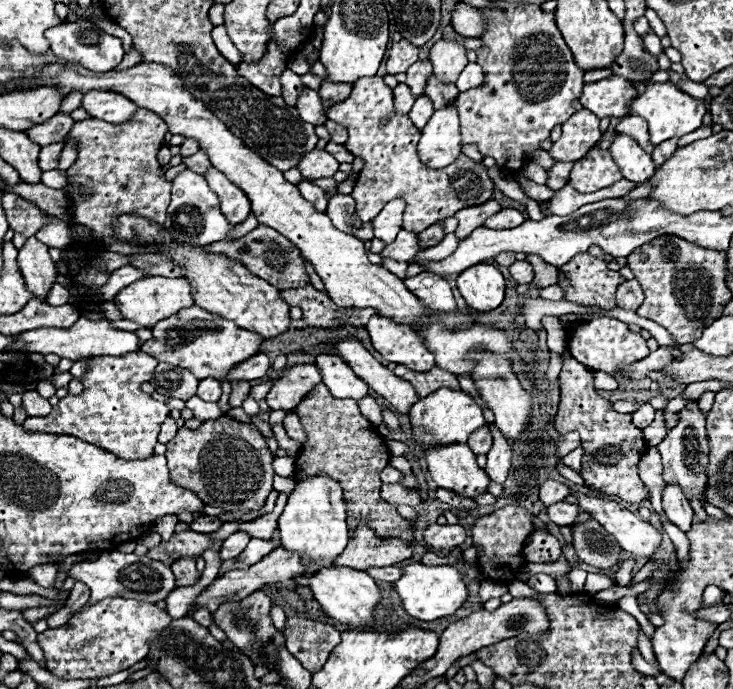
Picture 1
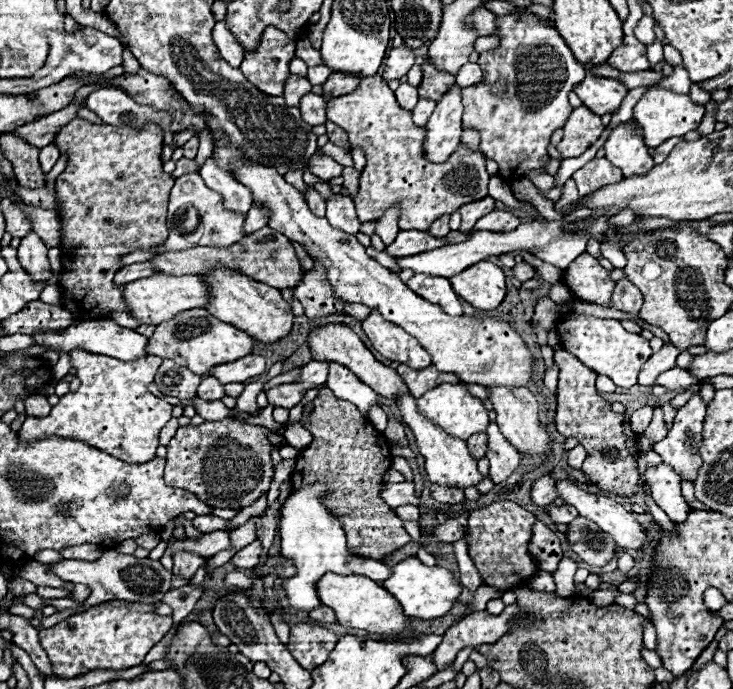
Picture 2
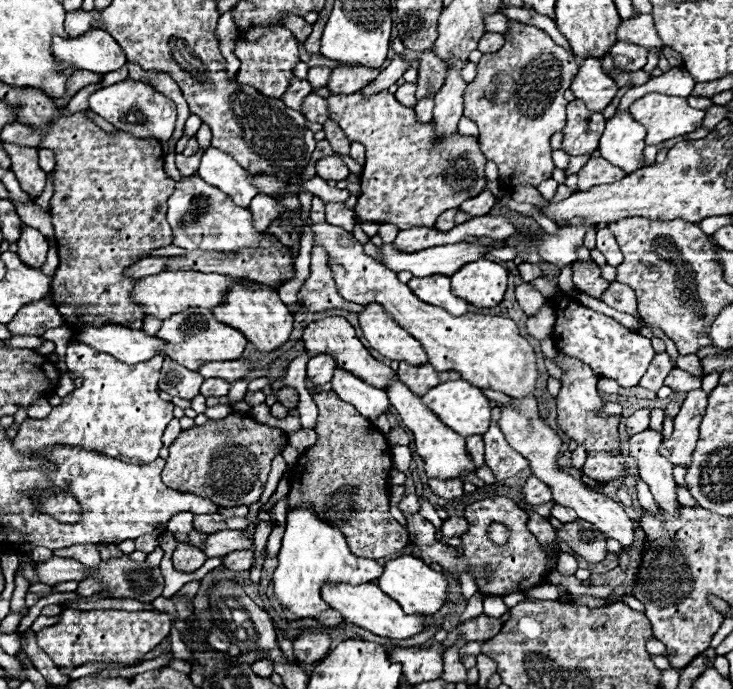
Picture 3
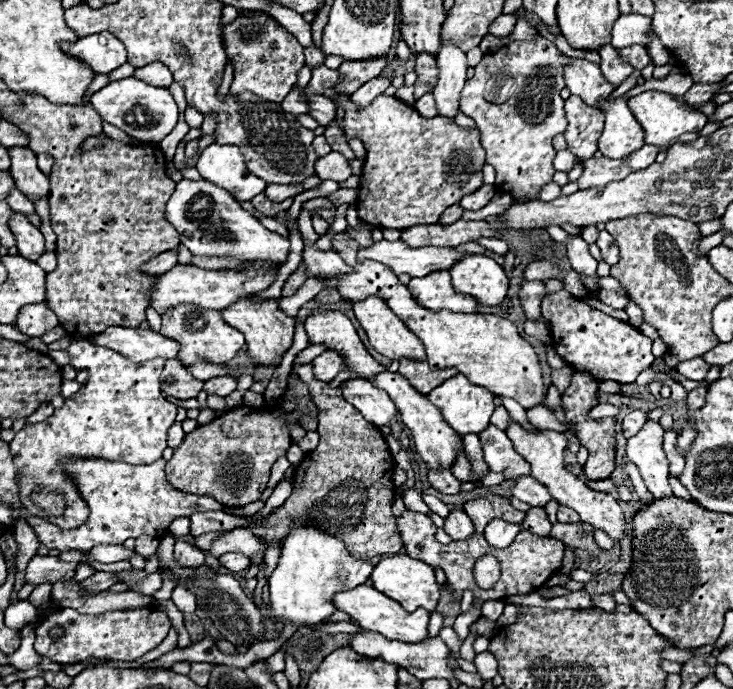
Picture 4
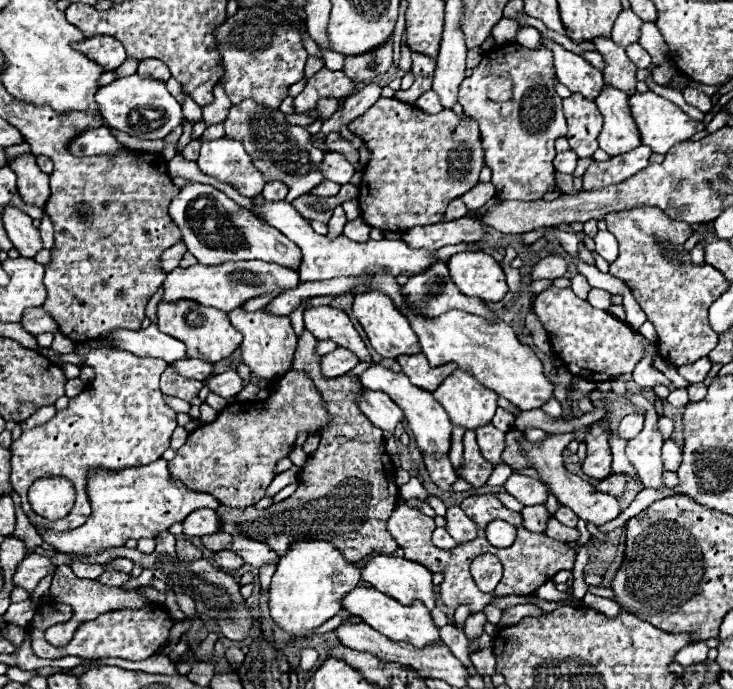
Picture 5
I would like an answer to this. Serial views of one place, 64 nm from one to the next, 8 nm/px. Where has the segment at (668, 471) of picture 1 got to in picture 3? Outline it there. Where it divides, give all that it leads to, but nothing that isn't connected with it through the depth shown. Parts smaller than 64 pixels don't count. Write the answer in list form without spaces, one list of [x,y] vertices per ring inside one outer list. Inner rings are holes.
[[[692,390],[688,392],[678,416],[674,418],[674,434],[670,440],[660,444],[660,454],[666,456],[672,464],[690,466],[692,452],[698,440],[698,424],[706,408],[706,392]]]

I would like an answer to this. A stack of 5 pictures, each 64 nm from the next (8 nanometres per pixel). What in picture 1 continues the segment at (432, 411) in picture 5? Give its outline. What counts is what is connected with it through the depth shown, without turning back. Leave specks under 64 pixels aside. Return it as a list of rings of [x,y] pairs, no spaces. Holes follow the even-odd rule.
[[[466,444],[426,446],[424,456],[430,478],[440,488],[454,490],[456,494],[468,498],[476,496],[478,492],[486,492],[490,478],[482,468],[478,468],[476,456]]]

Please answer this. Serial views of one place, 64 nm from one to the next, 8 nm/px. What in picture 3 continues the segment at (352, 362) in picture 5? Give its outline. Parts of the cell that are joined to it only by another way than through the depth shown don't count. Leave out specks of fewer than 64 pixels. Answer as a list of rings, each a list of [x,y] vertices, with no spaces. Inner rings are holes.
[[[320,354],[308,360],[308,376],[316,382],[316,384],[326,384],[332,380],[334,370],[336,370],[336,362],[332,360],[332,356],[328,354]]]

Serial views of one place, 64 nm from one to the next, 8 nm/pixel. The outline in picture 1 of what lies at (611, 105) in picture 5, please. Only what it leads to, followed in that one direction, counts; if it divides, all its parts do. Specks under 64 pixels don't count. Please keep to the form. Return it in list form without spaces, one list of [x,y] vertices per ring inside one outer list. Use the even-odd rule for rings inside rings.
[[[616,134],[616,138],[610,144],[610,156],[622,170],[626,180],[632,180],[636,184],[644,184],[652,172],[656,170],[656,164],[652,162],[652,156],[644,152],[634,138],[628,138],[626,134]]]

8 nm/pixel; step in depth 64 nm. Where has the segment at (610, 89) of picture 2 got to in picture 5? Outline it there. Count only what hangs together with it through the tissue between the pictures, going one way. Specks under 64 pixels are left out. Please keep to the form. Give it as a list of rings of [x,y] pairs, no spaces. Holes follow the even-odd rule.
[[[542,36],[542,44],[554,54],[554,70],[560,84],[564,84],[570,92],[580,92],[588,100],[594,100],[600,94],[604,86],[600,70],[596,70],[582,56],[566,50],[562,44],[554,40]]]

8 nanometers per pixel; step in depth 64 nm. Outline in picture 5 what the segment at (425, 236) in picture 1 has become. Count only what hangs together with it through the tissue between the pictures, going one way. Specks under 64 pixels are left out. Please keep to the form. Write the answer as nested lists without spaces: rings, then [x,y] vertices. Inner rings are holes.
[[[454,198],[448,208],[446,208],[446,214],[444,214],[444,220],[454,220],[454,218],[462,218],[466,216],[468,210],[464,208],[464,202],[460,198]]]

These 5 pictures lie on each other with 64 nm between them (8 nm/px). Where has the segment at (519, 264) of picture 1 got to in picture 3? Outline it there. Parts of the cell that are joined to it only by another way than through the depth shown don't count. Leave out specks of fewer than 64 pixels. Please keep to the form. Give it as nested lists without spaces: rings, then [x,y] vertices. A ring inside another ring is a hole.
[[[522,262],[522,264],[518,266],[518,272],[520,272],[520,276],[522,276],[524,282],[532,282],[532,280],[536,280],[536,278],[542,276],[540,264],[528,264],[528,262]]]

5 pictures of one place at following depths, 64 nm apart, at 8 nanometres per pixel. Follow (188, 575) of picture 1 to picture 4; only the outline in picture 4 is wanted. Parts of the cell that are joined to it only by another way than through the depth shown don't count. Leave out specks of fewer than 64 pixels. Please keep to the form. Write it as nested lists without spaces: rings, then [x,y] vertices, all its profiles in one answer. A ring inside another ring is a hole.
[[[176,540],[176,544],[174,544],[174,558],[182,566],[188,566],[188,568],[204,564],[204,552],[188,542],[182,542],[182,540]]]

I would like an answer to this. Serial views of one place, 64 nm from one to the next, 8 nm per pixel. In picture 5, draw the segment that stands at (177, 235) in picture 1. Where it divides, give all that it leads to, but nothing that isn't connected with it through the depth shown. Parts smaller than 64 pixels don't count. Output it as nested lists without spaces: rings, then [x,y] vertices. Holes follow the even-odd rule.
[[[190,182],[180,188],[180,194],[170,204],[170,216],[180,226],[188,252],[194,254],[200,264],[218,266],[228,260],[262,260],[282,264],[292,270],[298,270],[302,264],[302,252],[294,242],[210,184]]]

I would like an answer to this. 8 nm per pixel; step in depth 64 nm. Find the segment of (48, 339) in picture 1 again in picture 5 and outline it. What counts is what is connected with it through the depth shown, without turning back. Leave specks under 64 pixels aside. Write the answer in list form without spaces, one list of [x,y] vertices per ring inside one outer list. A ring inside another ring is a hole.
[[[150,324],[148,328],[142,328],[138,332],[116,330],[112,338],[106,338],[104,342],[116,344],[120,350],[132,352],[140,358],[160,358],[166,360],[168,364],[172,360],[186,358],[186,344],[160,332],[156,324]]]

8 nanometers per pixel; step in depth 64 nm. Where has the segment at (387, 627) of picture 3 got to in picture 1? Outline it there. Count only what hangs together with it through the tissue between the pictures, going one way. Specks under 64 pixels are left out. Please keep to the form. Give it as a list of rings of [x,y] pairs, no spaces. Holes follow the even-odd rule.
[[[322,568],[316,576],[308,576],[308,578],[296,576],[294,580],[310,586],[316,602],[326,610],[328,616],[336,618],[336,622],[354,628],[372,628],[376,624],[374,614],[382,604],[382,592],[366,572],[352,570],[352,568]]]

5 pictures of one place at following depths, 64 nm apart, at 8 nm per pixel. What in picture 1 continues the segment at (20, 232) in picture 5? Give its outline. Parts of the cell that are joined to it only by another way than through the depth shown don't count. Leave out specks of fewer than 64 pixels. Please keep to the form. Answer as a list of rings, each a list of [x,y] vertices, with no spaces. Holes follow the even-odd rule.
[[[36,236],[28,238],[26,244],[18,250],[18,266],[26,280],[28,290],[42,302],[46,302],[46,294],[54,284],[58,272],[50,260],[48,246],[36,240]]]

